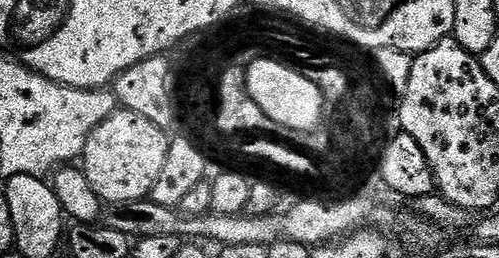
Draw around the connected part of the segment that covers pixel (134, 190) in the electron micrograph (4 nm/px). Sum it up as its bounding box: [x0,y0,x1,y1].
[83,109,170,204]

